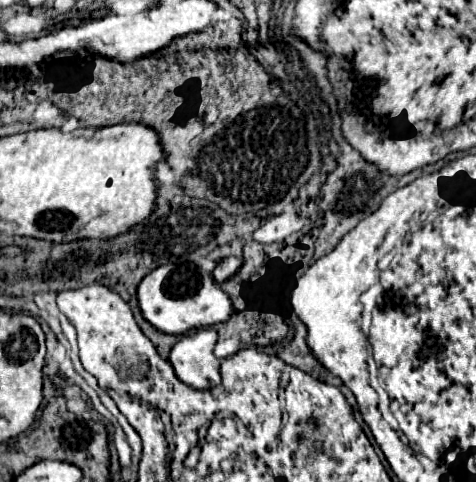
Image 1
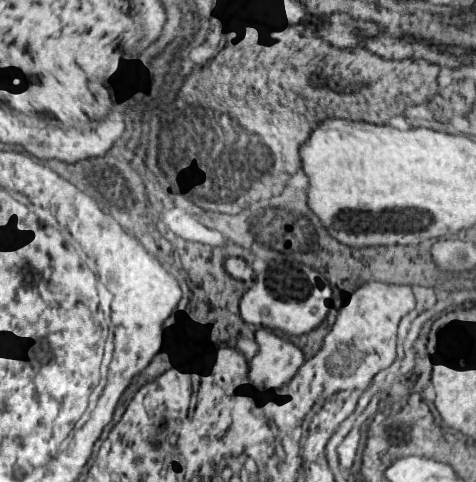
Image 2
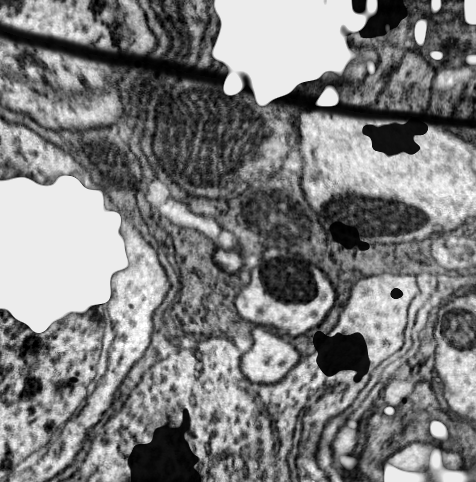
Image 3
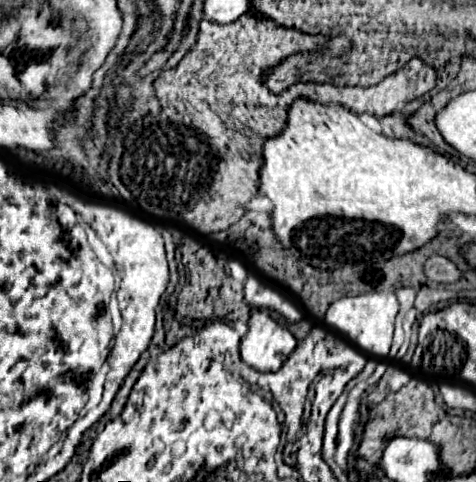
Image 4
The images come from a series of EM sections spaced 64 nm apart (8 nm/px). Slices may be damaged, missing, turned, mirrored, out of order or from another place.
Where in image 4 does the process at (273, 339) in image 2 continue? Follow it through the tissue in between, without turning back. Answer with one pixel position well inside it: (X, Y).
(266, 346)

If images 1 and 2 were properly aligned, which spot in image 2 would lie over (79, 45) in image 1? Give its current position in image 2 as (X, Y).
(396, 45)

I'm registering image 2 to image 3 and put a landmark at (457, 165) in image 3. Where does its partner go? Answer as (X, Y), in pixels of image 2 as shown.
(458, 166)

